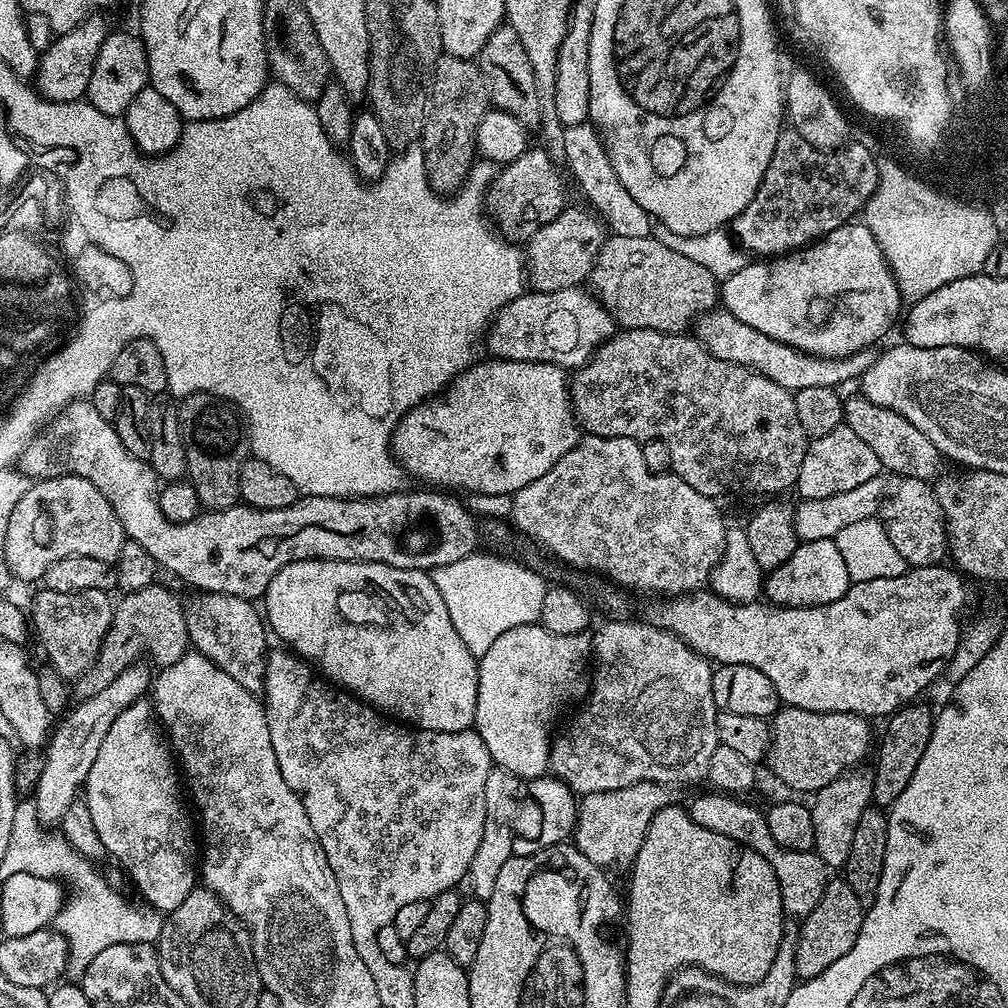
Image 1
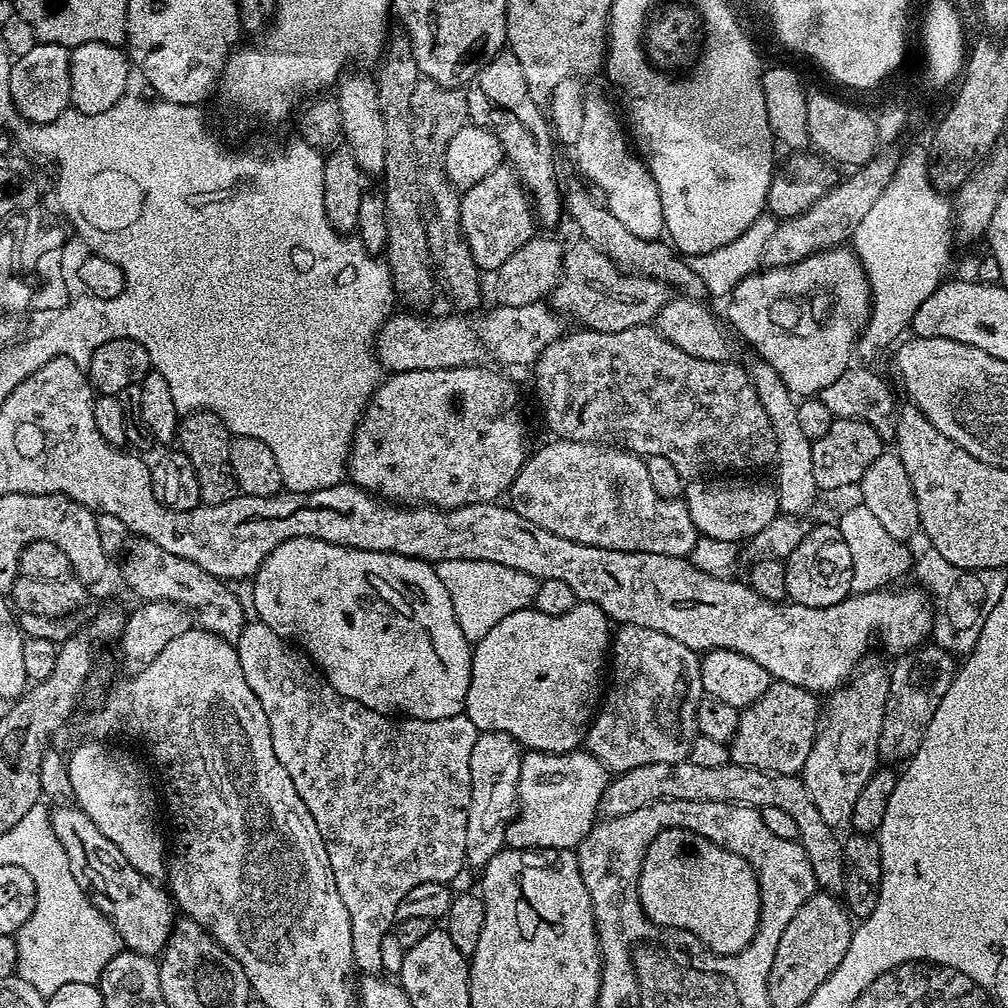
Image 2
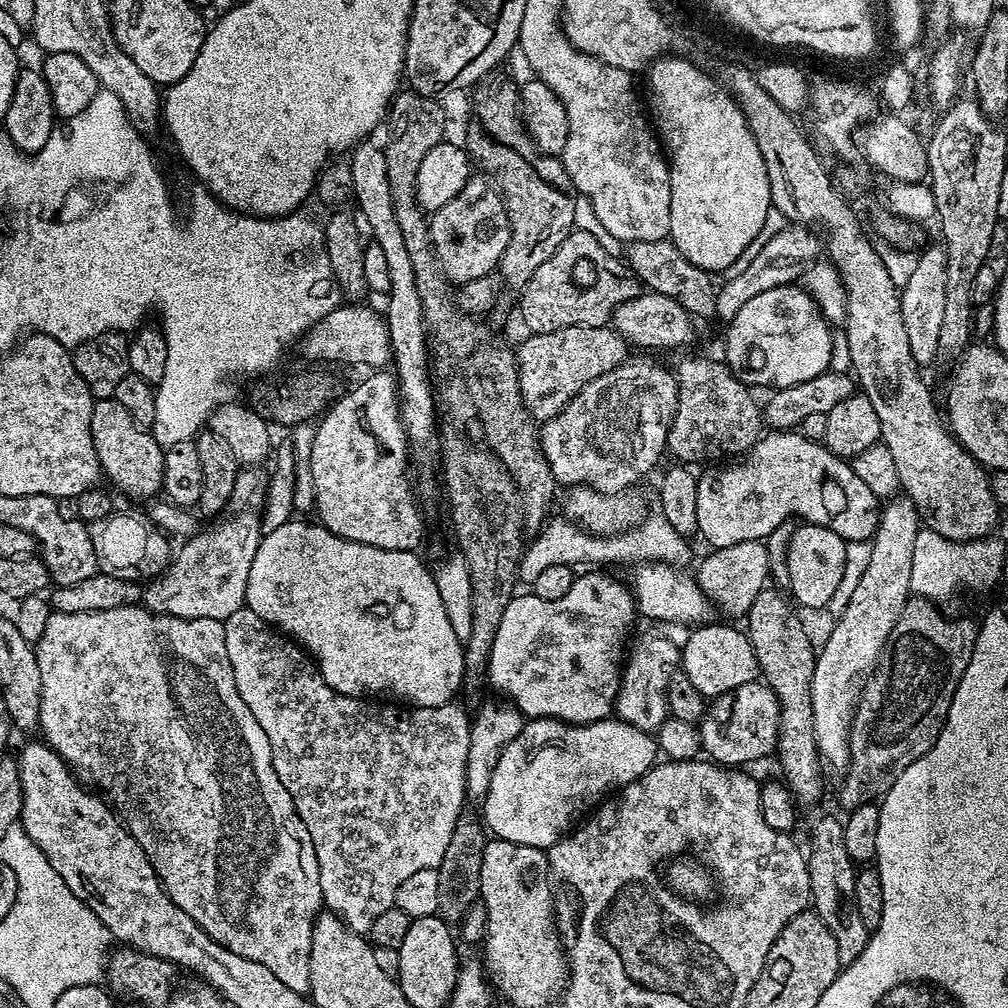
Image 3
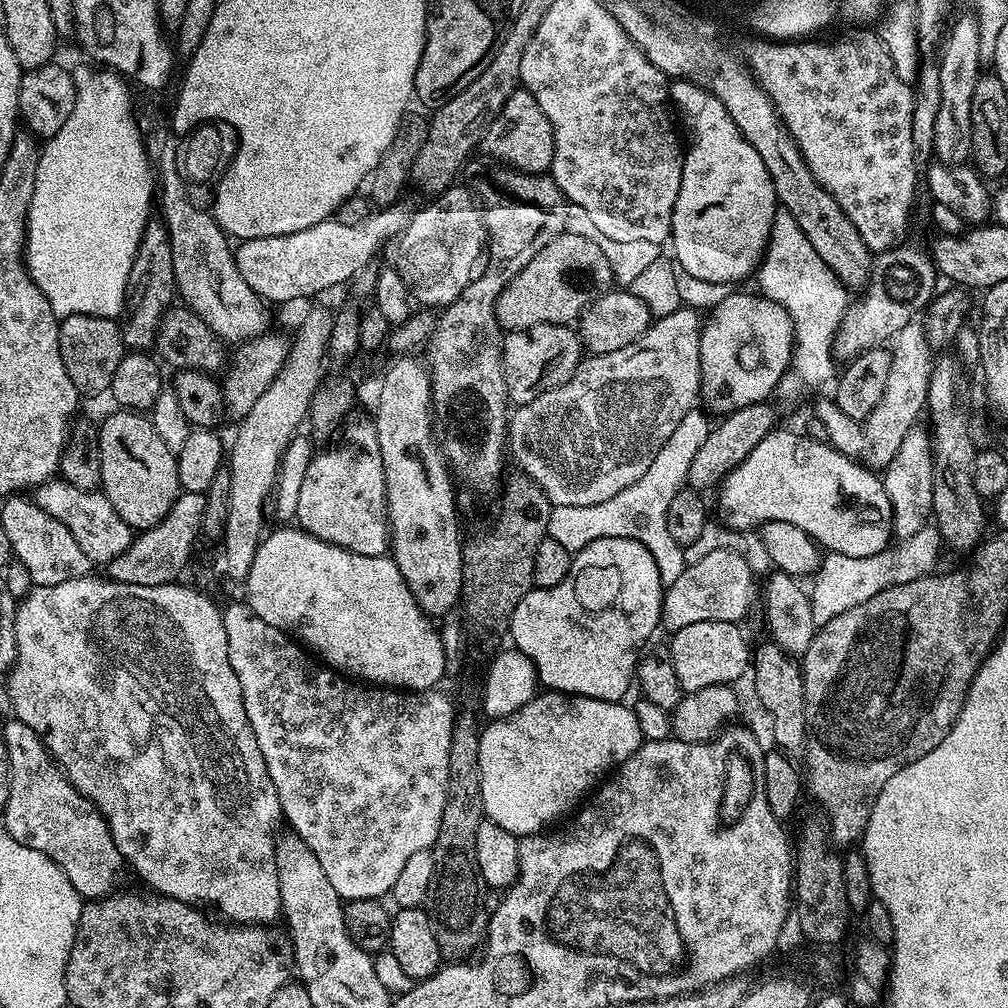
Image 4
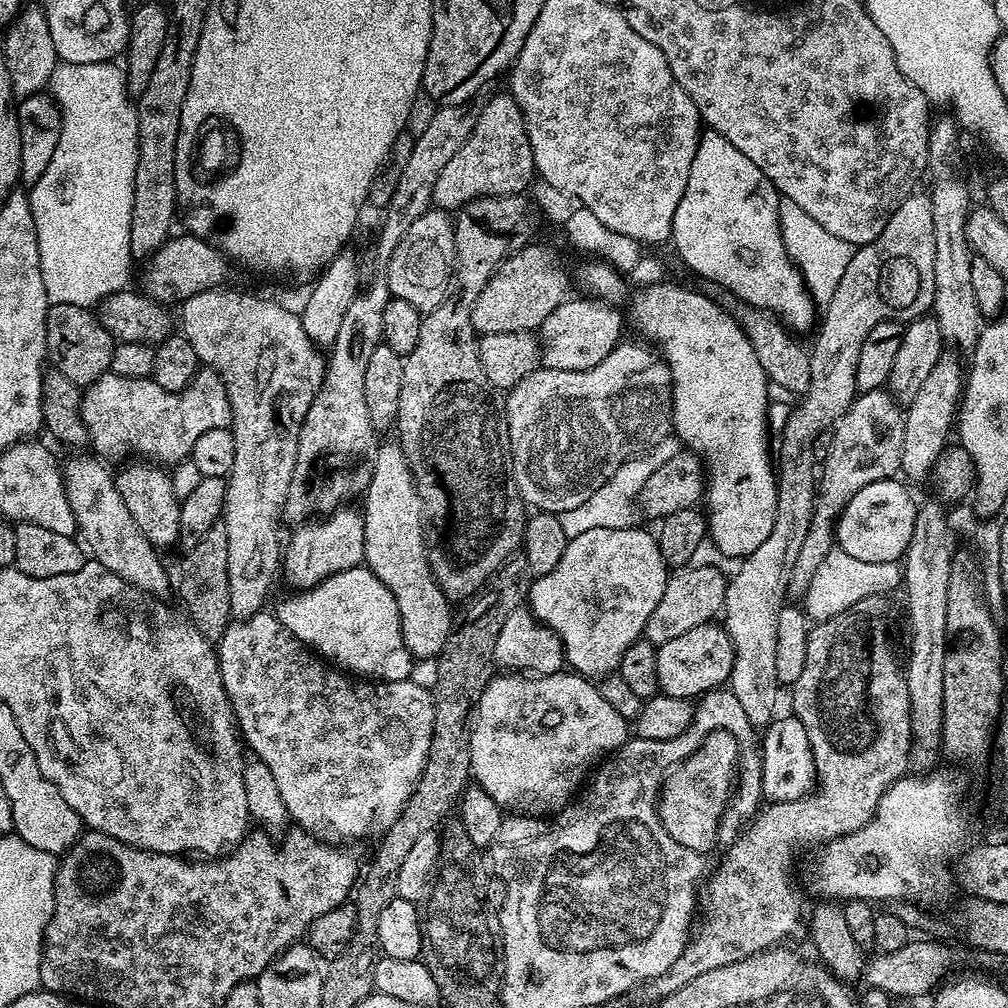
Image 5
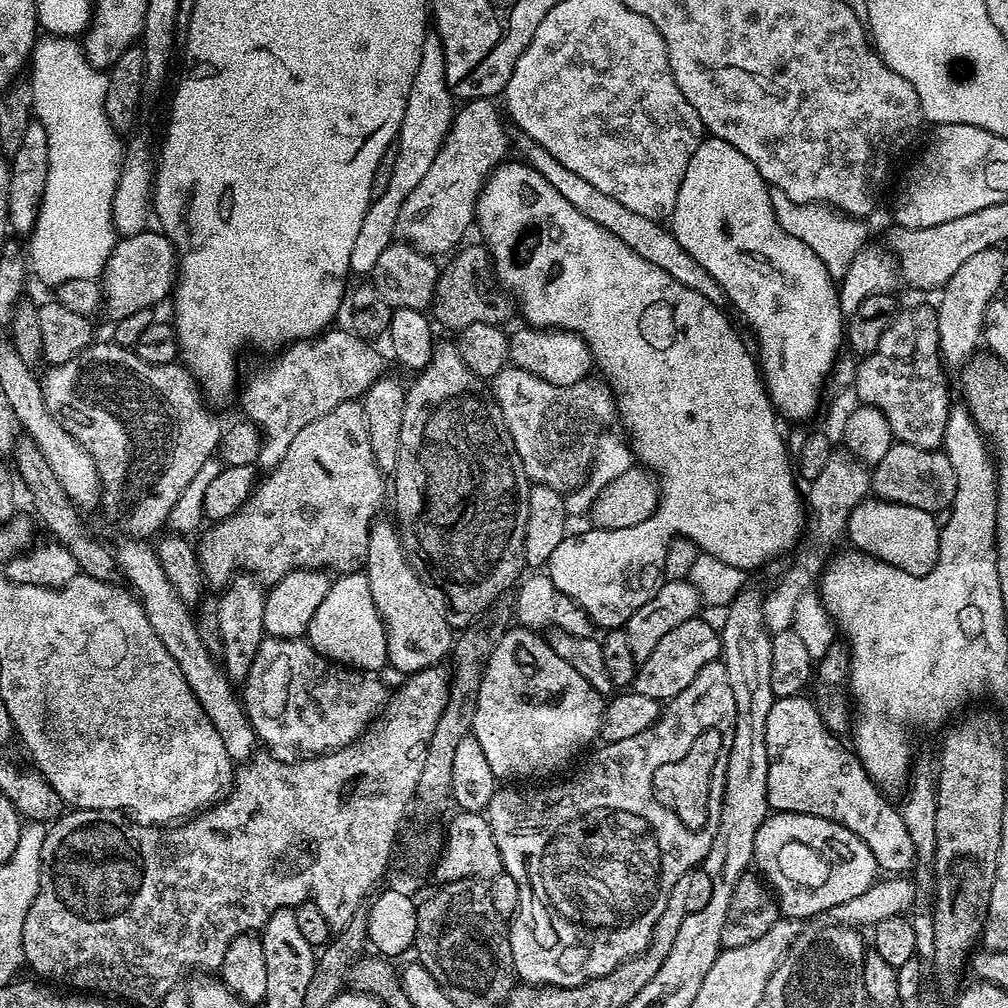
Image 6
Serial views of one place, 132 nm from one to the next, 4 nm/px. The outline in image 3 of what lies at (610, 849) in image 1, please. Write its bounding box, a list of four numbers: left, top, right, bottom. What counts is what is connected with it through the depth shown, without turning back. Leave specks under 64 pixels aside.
[806,816,870,965]

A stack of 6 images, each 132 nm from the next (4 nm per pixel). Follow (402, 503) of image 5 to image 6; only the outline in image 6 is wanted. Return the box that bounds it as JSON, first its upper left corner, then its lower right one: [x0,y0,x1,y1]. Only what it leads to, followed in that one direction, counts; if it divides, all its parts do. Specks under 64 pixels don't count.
[363,519,454,674]

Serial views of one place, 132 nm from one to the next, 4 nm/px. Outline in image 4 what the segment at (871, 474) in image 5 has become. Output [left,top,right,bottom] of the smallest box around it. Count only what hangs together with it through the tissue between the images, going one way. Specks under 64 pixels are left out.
[862,319,934,470]

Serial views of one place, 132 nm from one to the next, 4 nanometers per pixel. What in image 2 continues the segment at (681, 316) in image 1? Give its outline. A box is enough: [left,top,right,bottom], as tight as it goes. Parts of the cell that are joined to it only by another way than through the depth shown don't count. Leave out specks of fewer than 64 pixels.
[550,238,670,332]

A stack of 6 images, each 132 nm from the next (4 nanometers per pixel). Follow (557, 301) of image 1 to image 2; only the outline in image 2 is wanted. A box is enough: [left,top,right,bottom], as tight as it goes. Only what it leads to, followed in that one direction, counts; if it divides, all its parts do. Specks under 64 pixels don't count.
[374,302,562,373]

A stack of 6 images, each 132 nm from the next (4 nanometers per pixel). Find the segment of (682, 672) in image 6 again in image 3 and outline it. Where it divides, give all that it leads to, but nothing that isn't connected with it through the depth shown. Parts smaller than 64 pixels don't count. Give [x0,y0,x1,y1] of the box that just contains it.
[680,622,760,698]

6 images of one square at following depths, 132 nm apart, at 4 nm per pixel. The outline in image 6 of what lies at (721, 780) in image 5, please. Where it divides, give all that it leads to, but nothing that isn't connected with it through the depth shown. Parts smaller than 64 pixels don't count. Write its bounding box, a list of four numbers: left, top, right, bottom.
[652,728,725,830]

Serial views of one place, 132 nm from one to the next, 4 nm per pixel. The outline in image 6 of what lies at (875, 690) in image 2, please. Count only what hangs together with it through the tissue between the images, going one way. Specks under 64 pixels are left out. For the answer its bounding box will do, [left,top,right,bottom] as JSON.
[935,247,1004,370]

